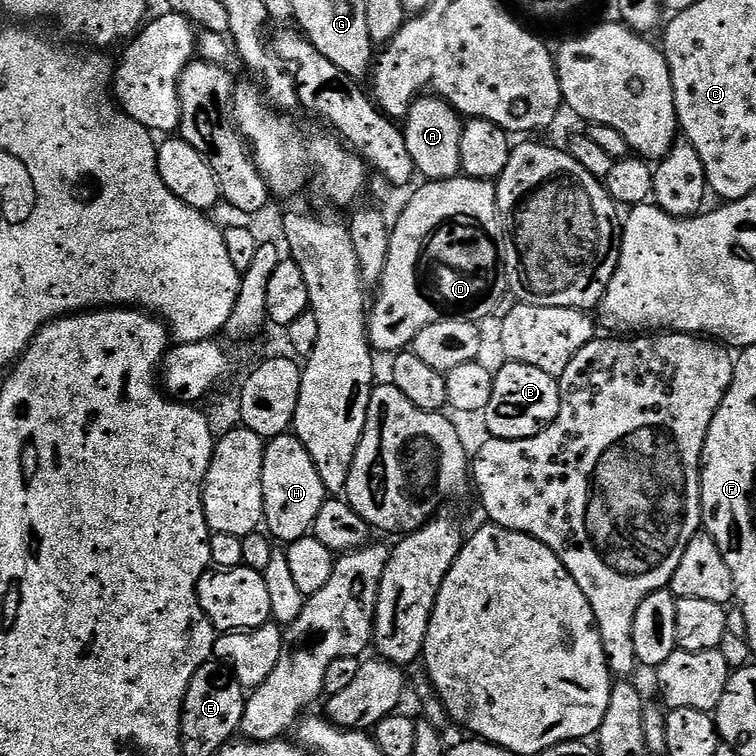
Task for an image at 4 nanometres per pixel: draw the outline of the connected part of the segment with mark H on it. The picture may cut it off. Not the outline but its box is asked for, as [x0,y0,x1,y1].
[262,434,325,542]

